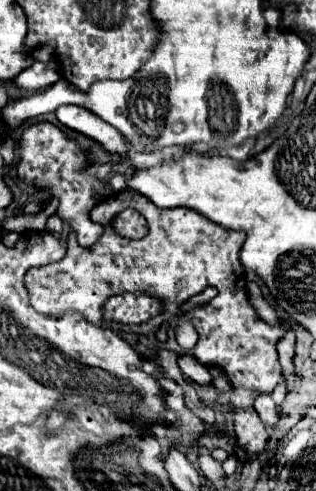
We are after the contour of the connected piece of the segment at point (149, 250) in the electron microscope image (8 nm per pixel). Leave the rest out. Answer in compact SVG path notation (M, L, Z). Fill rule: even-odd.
M125 190L125 192L119 192L119 194L111 194L107 200L101 200L91 210L89 216L91 216L91 220L97 220L105 228L103 236L93 246L81 248L75 242L73 234L71 234L69 240L67 240L67 254L65 254L63 260L27 270L27 274L25 274L25 286L27 286L29 298L31 298L31 304L35 306L35 310L41 312L41 314L51 314L51 316L63 314L67 310L85 314L89 308L101 308L103 302L109 296L117 296L117 294L123 294L123 292L133 292L135 288L157 288L157 296L163 300L165 312L159 314L157 318L151 318L149 322L145 322L141 326L131 326L131 332L137 332L137 334L155 334L155 330L161 328L163 322L167 322L169 324L167 334L171 338L171 348L177 352L177 356L189 354L189 356L197 358L203 366L207 366L207 368L219 368L221 372L225 372L225 376L229 378L229 382L233 386L233 394L231 394L231 400L229 400L231 410L235 414L241 414L241 412L253 414L255 412L255 408L253 408L255 398L259 394L273 392L275 386L281 382L283 374L281 374L281 366L279 366L279 360L277 360L275 344L289 330L289 326L287 324L283 324L283 326L271 326L271 324L263 322L259 318L259 314L255 312L255 308L249 304L245 270L243 270L241 260L239 260L239 250L241 250L241 246L245 242L245 232L227 230L227 228L211 222L209 218L201 216L199 212L195 212L191 208L169 208L169 210L157 208L153 202L149 202L145 196L141 196L135 190ZM123 208L133 208L141 216L147 218L149 234L145 238L141 238L141 240L125 240L125 238L117 236L117 232L113 230L113 220L115 220L115 216ZM207 286L217 288L219 294L211 302L207 302L207 304L203 304L203 306L199 306L199 308L189 310L189 312L183 314L181 312L181 304L185 304L191 296L203 292ZM181 318L191 320L195 324L197 332L199 332L199 342L191 350L183 350L183 348L179 348L173 342L173 330L175 330L175 324Z

